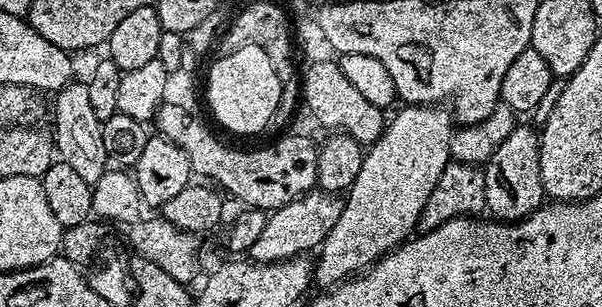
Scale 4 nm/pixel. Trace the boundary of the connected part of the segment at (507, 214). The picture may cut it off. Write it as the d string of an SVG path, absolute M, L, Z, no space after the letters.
M523 123L516 124L493 151L484 166L488 214L500 221L519 221L544 204L546 193L541 179L539 133Z

